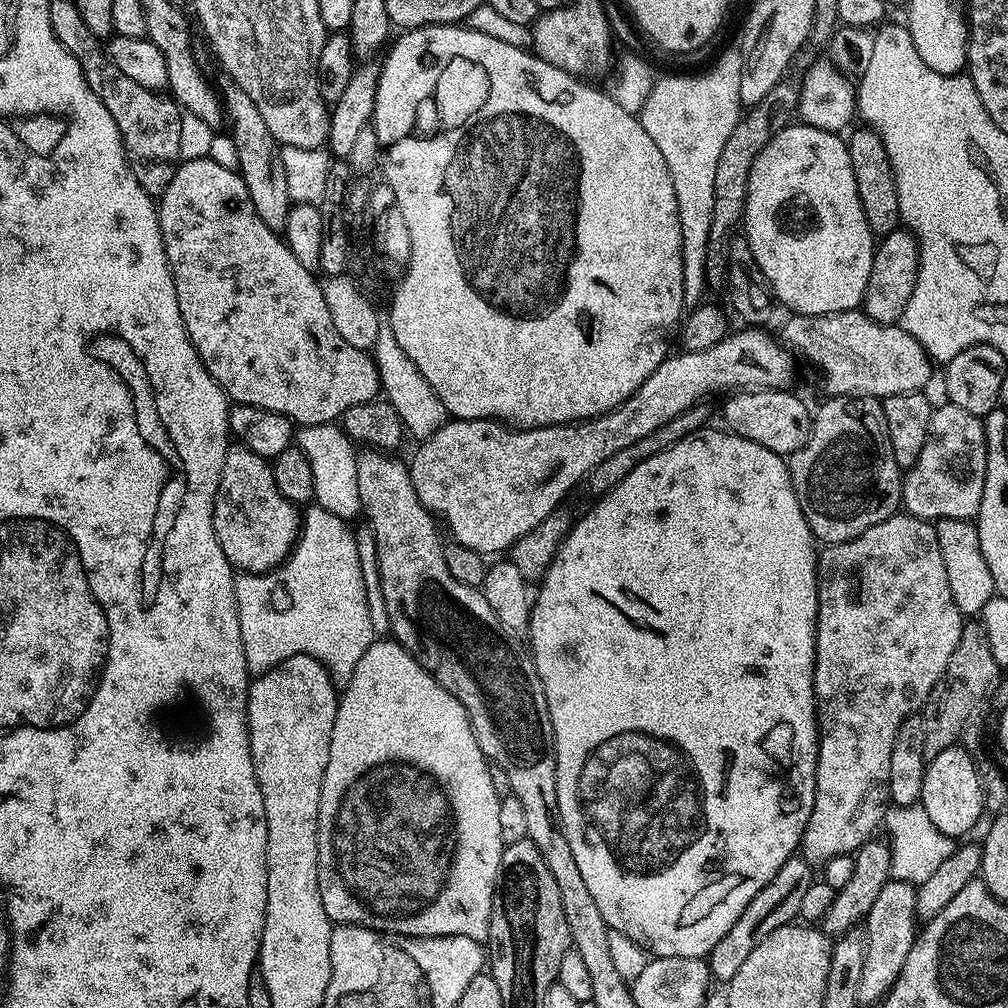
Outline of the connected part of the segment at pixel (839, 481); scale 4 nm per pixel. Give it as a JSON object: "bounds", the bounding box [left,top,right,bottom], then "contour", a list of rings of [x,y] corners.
{"bounds":[786,396,902,545],"contour":[[[833,396],[825,401],[820,409],[815,409],[812,433],[806,446],[787,457],[786,463],[800,509],[813,537],[830,545],[858,538],[858,534],[870,530],[870,526],[878,526],[878,522],[886,522],[886,518],[901,511],[902,470],[898,462],[894,462],[894,446],[890,446],[884,405],[877,397]]]}

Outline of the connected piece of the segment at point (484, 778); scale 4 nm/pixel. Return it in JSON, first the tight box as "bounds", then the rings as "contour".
{"bounds":[316,639,506,941],"contour":[[[373,639],[358,666],[354,666],[354,678],[350,678],[336,702],[334,730],[330,734],[330,758],[322,778],[322,794],[316,815],[318,890],[322,894],[322,906],[326,906],[326,914],[333,925],[361,924],[378,932],[394,932],[397,936],[465,936],[487,941],[496,879],[500,876],[500,863],[506,847],[502,826],[498,822],[501,800],[494,790],[494,782],[490,782],[489,763],[474,738],[474,730],[462,702],[442,687],[395,639]]]}

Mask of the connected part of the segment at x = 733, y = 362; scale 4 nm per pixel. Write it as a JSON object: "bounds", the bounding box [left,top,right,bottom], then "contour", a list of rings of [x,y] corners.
{"bounds":[410,326,796,554],"contour":[[[744,326],[741,332],[733,331],[719,340],[710,350],[686,352],[683,350],[669,355],[642,386],[626,402],[619,404],[601,416],[589,420],[578,420],[575,424],[547,424],[545,428],[517,428],[499,420],[458,420],[449,419],[433,436],[427,437],[424,444],[410,460],[410,471],[414,490],[428,511],[448,523],[452,531],[451,539],[481,554],[504,554],[516,541],[521,540],[530,530],[534,530],[568,496],[568,491],[576,483],[583,481],[610,454],[618,454],[638,438],[654,434],[658,426],[666,426],[670,418],[701,403],[704,396],[715,392],[731,393],[733,390],[755,390],[757,388],[787,389],[796,372],[793,353],[779,339],[764,332],[760,326]]]}

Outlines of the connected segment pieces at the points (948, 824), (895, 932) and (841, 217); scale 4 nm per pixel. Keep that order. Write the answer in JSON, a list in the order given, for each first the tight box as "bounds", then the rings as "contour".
[{"bounds":[918,746,985,838],"contour":[[[957,746],[942,750],[942,754],[927,761],[918,804],[930,814],[930,822],[934,822],[942,834],[953,838],[966,835],[979,822],[980,816],[985,815],[980,779],[972,755]]]},{"bounds":[858,879,918,1005],"contour":[[[889,879],[886,886],[878,893],[870,914],[862,923],[864,938],[864,961],[862,979],[858,981],[860,1004],[879,1005],[884,995],[894,986],[902,966],[910,954],[918,935],[918,917],[916,915],[916,888],[901,880]]]},{"bounds":[742,122,877,316],"contour":[[[793,122],[783,128],[777,136],[772,136],[768,145],[758,154],[754,160],[754,166],[750,172],[746,210],[742,225],[743,239],[747,240],[750,250],[754,254],[754,262],[758,262],[758,270],[768,280],[772,288],[773,297],[780,300],[789,309],[789,313],[798,316],[825,316],[831,312],[850,312],[859,309],[864,303],[866,294],[866,282],[870,282],[870,270],[874,262],[877,241],[874,239],[870,226],[866,222],[866,214],[861,211],[862,202],[858,198],[858,182],[854,182],[854,166],[850,166],[850,154],[847,143],[834,132],[820,130],[803,122]]]}]

